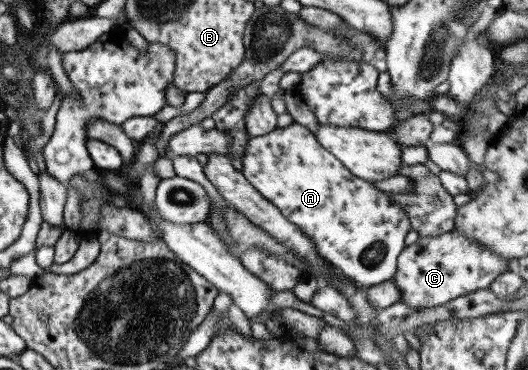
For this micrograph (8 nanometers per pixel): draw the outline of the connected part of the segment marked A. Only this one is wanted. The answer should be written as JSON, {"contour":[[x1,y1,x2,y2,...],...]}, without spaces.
{"contour":[[294,122,266,135,250,137,241,160,244,165,241,172,243,177,262,197,273,203,290,223,297,225,304,236,312,240,315,250,330,266,363,288,393,279,397,270,397,257,405,248,406,234,412,231,408,214,373,182,352,175,332,153,316,141,316,137,306,127]]}

